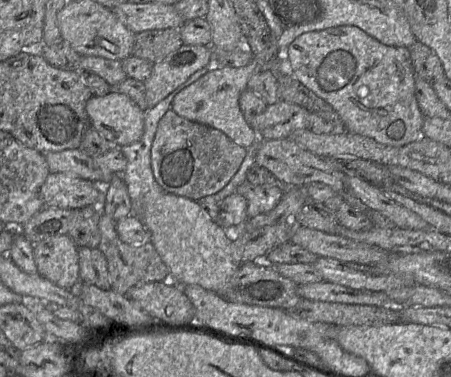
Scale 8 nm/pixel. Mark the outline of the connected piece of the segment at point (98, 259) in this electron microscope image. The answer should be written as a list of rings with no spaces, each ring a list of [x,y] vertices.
[[[78,248],[79,275],[84,283],[102,290],[111,289],[107,260],[98,248]]]

